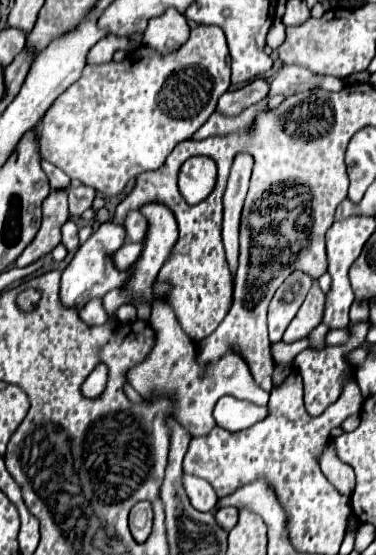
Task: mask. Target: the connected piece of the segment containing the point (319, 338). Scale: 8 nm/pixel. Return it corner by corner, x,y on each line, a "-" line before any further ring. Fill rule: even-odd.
321,323
309,333
307,338
309,338
313,350
325,350
325,348
327,348
327,344
325,344
325,336
327,336
327,332
329,332
329,328

